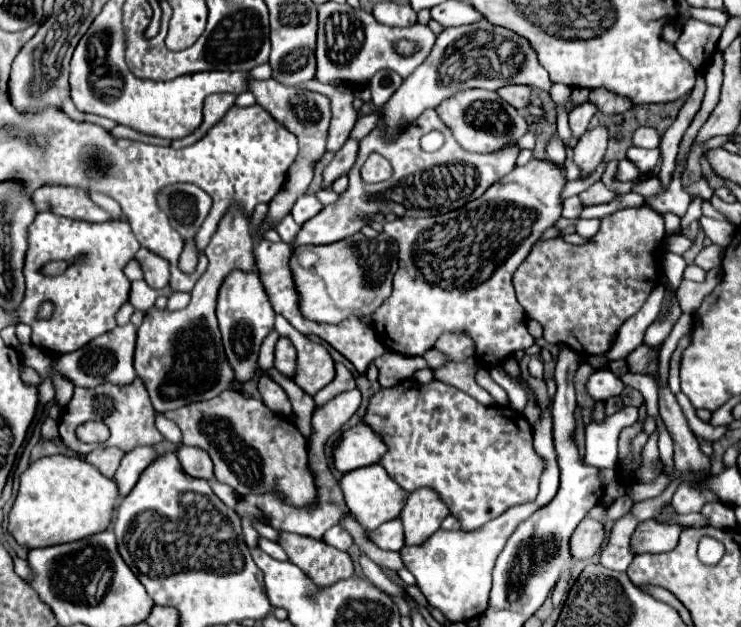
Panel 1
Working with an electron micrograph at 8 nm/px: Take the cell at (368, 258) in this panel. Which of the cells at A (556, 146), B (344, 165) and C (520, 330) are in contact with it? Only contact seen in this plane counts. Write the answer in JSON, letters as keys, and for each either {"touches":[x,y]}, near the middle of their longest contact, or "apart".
{"A":"apart","B":"apart","C":{"touches":[393,275]}}

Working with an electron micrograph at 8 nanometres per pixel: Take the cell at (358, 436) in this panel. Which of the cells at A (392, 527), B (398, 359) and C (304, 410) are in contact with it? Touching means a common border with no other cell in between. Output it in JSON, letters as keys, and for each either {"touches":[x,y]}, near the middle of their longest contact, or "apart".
{"A":"apart","B":"apart","C":"apart"}

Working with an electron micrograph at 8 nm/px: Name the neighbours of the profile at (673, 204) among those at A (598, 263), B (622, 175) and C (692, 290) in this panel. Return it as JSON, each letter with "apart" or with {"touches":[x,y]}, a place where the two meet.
{"A":{"touches":[653,208]},"B":"apart","C":"apart"}

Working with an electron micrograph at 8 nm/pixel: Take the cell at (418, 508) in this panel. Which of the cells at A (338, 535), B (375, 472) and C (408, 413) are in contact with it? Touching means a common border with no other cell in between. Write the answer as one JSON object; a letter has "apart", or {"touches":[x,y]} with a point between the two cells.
{"A":"apart","B":{"touches":[404,504]},"C":{"touches":[438,495]}}

